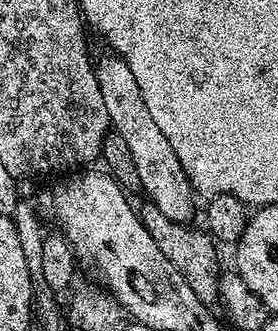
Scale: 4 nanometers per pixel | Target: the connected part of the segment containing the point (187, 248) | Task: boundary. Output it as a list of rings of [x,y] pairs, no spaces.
[[[148,202],[142,204],[143,206],[140,205],[139,208],[141,221],[147,234],[155,238],[155,246],[163,250],[163,258],[167,258],[167,262],[171,262],[171,266],[175,266],[175,270],[183,274],[183,282],[187,282],[187,286],[195,290],[195,298],[199,298],[199,302],[210,306],[216,305],[221,294],[223,267],[221,268],[220,262],[217,261],[219,248],[213,237],[200,227],[197,229],[189,224],[171,222],[171,218],[166,218],[154,204]]]

